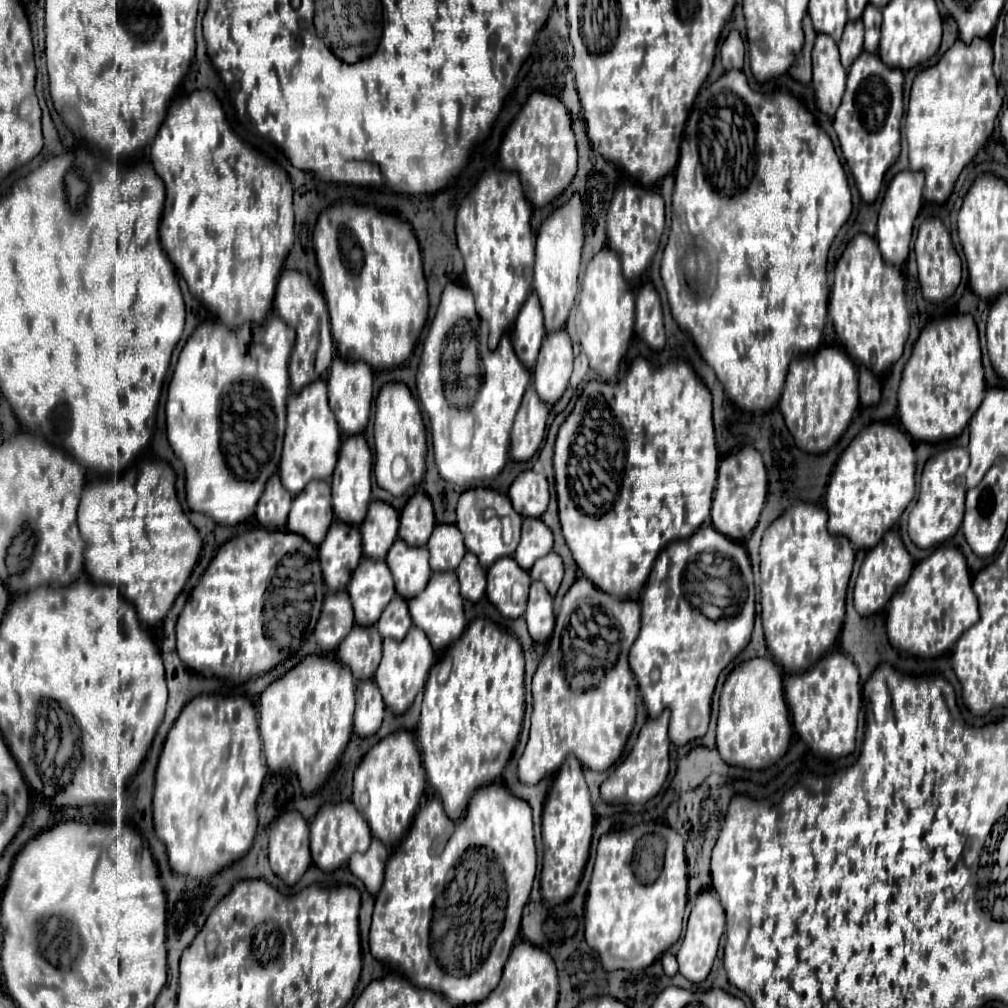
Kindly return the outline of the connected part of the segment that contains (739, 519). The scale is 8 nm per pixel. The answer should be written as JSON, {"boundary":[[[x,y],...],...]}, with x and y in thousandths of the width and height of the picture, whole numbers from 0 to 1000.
{"boundary":[[[735,443],[731,449],[721,451],[711,467],[711,485],[707,491],[705,519],[717,531],[723,531],[729,537],[737,537],[745,531],[753,509],[757,505],[761,491],[761,469],[755,455],[755,449],[749,443]]]}

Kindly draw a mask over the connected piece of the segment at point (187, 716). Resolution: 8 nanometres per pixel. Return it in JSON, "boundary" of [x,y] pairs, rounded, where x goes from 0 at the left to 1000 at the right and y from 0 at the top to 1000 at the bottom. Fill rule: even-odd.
{"boundary":[[[197,689],[182,701],[166,729],[156,759],[152,791],[154,826],[166,840],[172,864],[199,872],[203,868],[211,868],[211,864],[219,864],[223,858],[231,856],[243,848],[243,844],[247,844],[255,822],[253,797],[259,787],[263,769],[265,761],[259,747],[255,705],[247,693],[243,695],[241,691],[231,693],[217,689]]]}

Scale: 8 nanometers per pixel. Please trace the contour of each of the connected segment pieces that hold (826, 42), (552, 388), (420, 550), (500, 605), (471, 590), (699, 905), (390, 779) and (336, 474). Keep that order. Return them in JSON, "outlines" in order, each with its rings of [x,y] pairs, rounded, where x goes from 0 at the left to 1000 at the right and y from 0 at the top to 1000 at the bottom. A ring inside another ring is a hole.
{"outlines":[[[[813,33],[807,47],[807,86],[811,106],[822,116],[828,114],[836,98],[838,78],[840,68],[834,64],[830,41]]],[[[561,326],[549,328],[539,336],[533,362],[529,368],[529,384],[535,394],[549,402],[563,386],[568,366],[568,342]]],[[[392,535],[382,557],[390,568],[392,584],[400,594],[408,594],[422,584],[428,572],[424,543],[406,543],[400,535]]],[[[509,553],[493,555],[483,564],[483,592],[499,612],[513,614],[521,608],[527,572]]],[[[463,547],[451,568],[457,578],[457,592],[465,596],[475,596],[481,588],[481,564],[477,563],[473,551]]],[[[697,884],[691,888],[691,894],[686,902],[684,914],[682,914],[682,924],[680,930],[676,934],[676,939],[672,943],[672,953],[674,953],[674,965],[684,971],[686,975],[695,975],[697,971],[701,971],[709,947],[711,947],[711,939],[713,939],[713,932],[717,928],[717,920],[719,920],[719,904],[713,896],[713,892],[709,890],[709,886],[705,884]]],[[[392,725],[370,739],[352,763],[350,773],[350,799],[362,809],[368,828],[378,832],[384,840],[392,838],[414,805],[416,793],[422,785],[422,763],[418,757],[418,745],[412,739],[412,731],[406,725]]],[[[346,432],[340,436],[336,445],[336,457],[328,473],[330,483],[330,509],[340,519],[356,521],[362,515],[364,501],[368,499],[368,467],[370,467],[370,451],[360,432]]]]}

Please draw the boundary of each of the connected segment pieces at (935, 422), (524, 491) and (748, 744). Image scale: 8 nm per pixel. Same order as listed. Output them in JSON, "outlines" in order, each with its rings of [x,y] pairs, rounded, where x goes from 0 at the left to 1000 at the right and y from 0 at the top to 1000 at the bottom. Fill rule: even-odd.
{"outlines":[[[[947,313],[922,318],[894,370],[892,416],[898,428],[912,438],[932,438],[953,432],[965,408],[973,402],[977,374],[973,362],[971,330],[965,313]]],[[[529,465],[515,469],[505,483],[505,495],[517,513],[537,513],[545,499],[541,471]]],[[[745,654],[729,662],[715,686],[713,715],[711,715],[711,743],[719,757],[741,763],[757,763],[779,749],[785,731],[783,703],[779,701],[775,662],[763,654]]]]}

